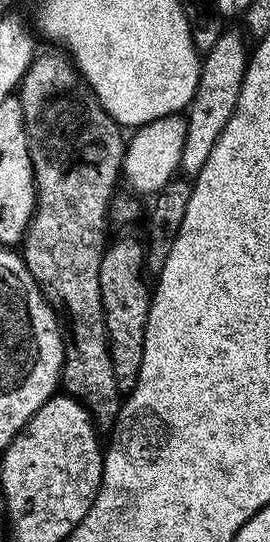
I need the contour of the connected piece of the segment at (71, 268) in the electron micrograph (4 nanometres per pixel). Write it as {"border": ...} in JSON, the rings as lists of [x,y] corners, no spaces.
{"border":[[[62,51],[59,52],[36,55],[17,89],[31,169],[35,175],[35,212],[21,241],[21,255],[29,274],[33,274],[37,286],[51,303],[51,309],[59,320],[59,331],[63,334],[61,384],[66,395],[85,398],[96,425],[100,429],[110,430],[119,416],[121,393],[117,378],[113,378],[113,362],[109,358],[107,345],[101,302],[101,258],[109,243],[107,216],[109,220],[109,209],[116,195],[115,183],[120,183],[123,171],[125,134],[123,136],[124,129],[103,109],[94,92],[87,87],[79,69]]]}

